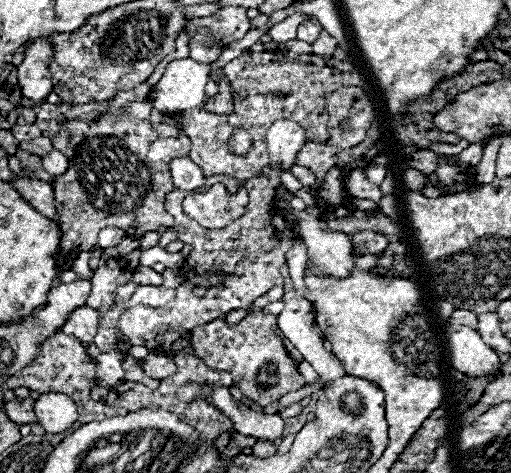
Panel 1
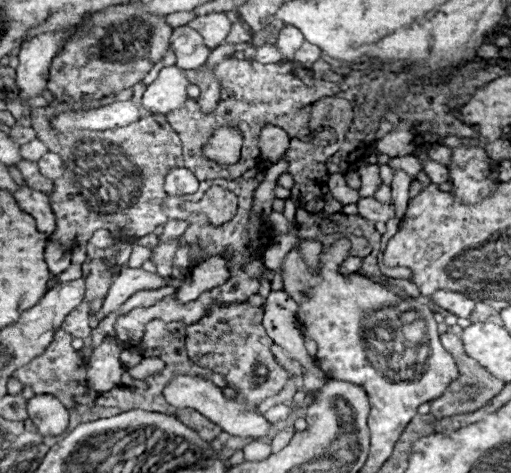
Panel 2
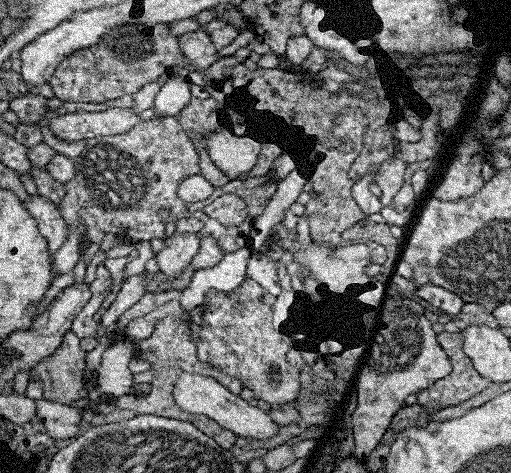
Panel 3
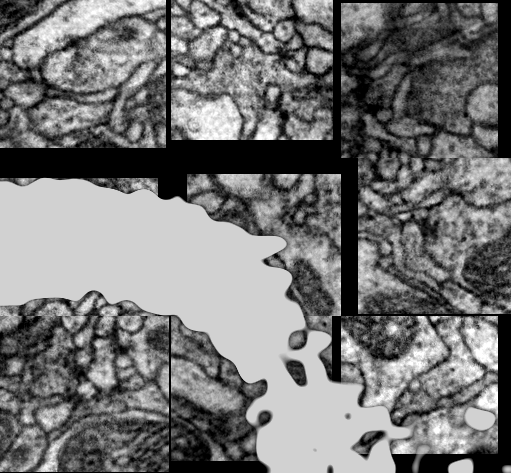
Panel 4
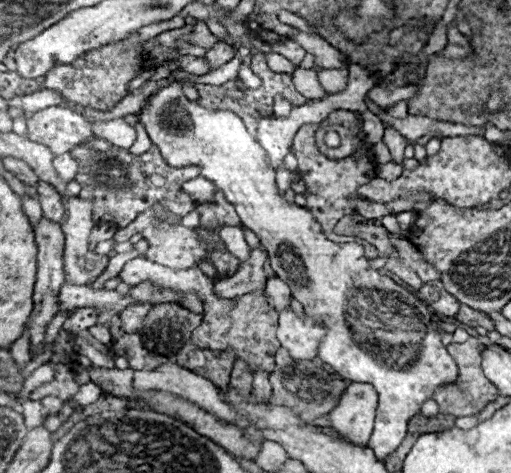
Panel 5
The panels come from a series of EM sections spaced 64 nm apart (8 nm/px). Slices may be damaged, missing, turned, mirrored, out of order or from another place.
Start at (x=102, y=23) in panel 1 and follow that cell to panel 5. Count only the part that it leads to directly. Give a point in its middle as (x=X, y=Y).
(x=100, y=80)

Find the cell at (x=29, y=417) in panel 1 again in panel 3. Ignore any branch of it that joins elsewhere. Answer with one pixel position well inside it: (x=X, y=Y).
(x=18, y=408)

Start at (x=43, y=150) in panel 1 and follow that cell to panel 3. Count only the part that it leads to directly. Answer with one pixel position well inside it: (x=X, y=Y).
(x=40, y=155)

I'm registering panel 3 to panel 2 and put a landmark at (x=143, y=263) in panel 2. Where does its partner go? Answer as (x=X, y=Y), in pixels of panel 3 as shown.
(x=150, y=266)

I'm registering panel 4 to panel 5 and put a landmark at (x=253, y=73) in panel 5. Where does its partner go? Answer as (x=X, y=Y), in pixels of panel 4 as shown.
(x=245, y=55)

